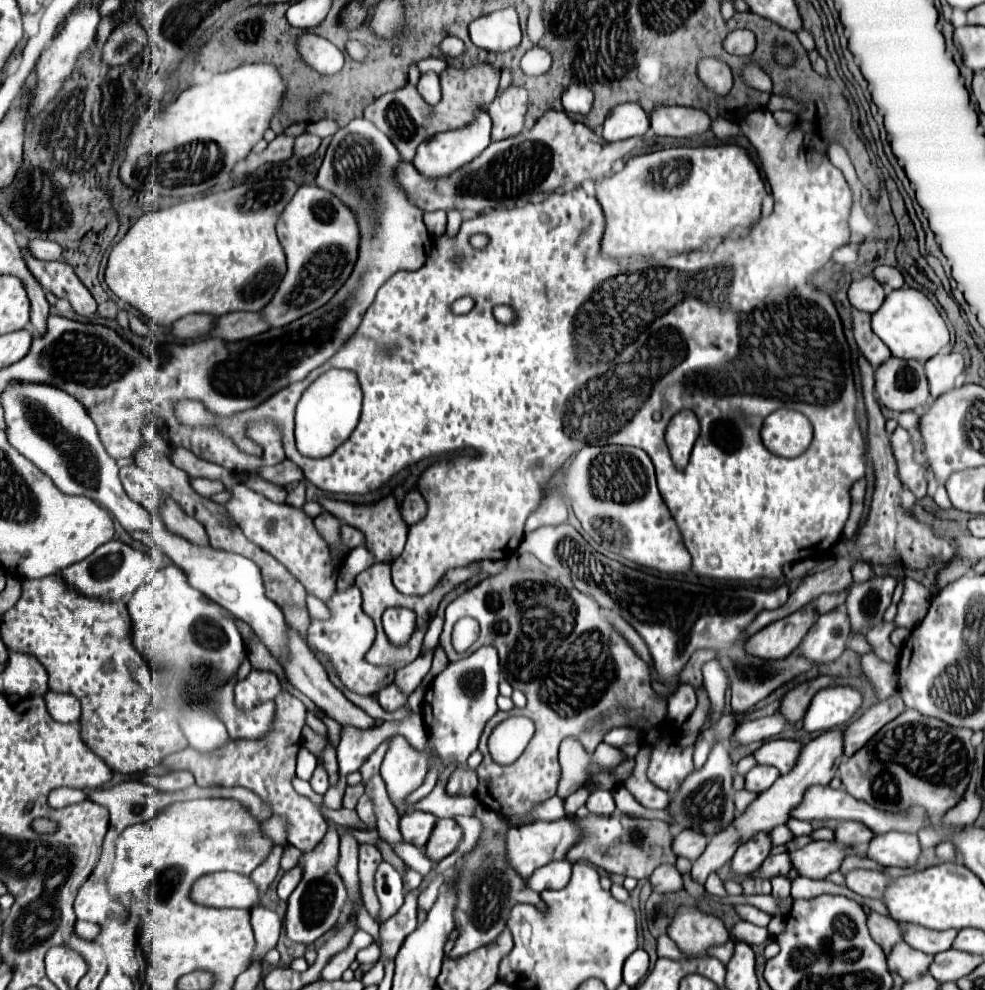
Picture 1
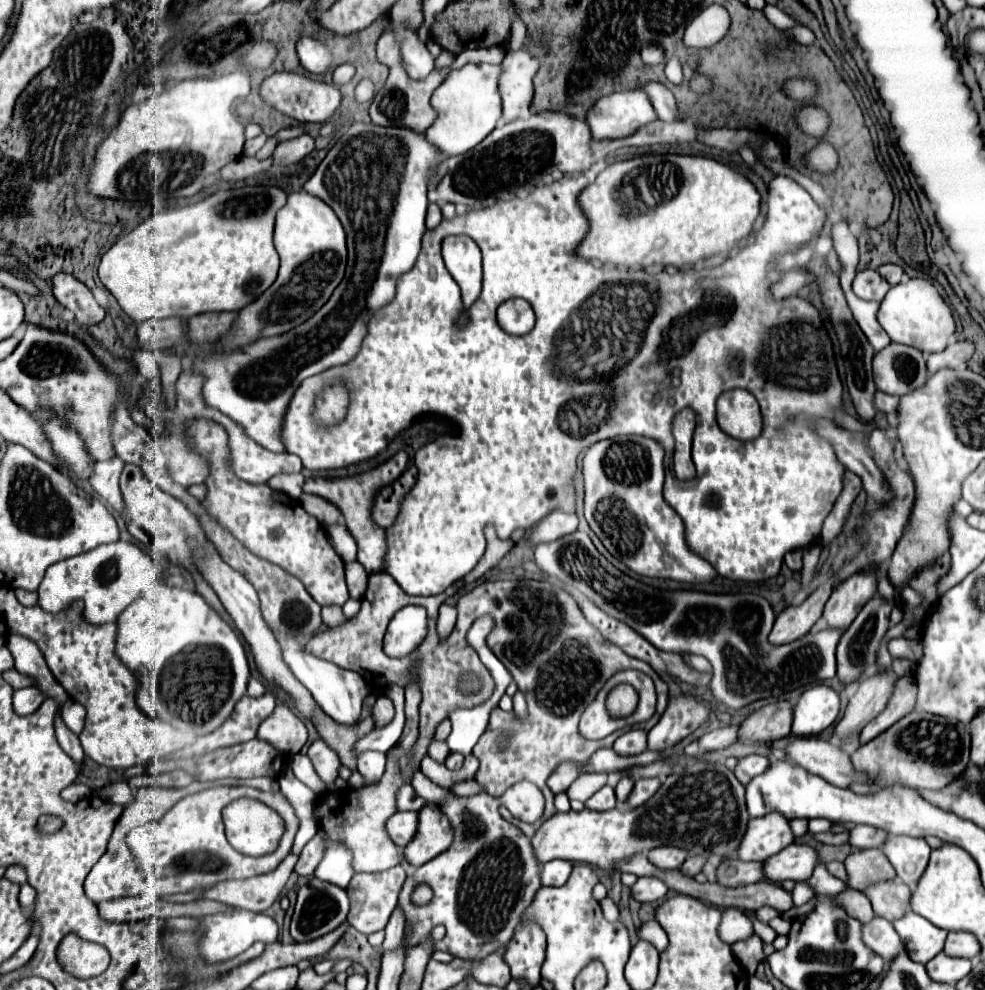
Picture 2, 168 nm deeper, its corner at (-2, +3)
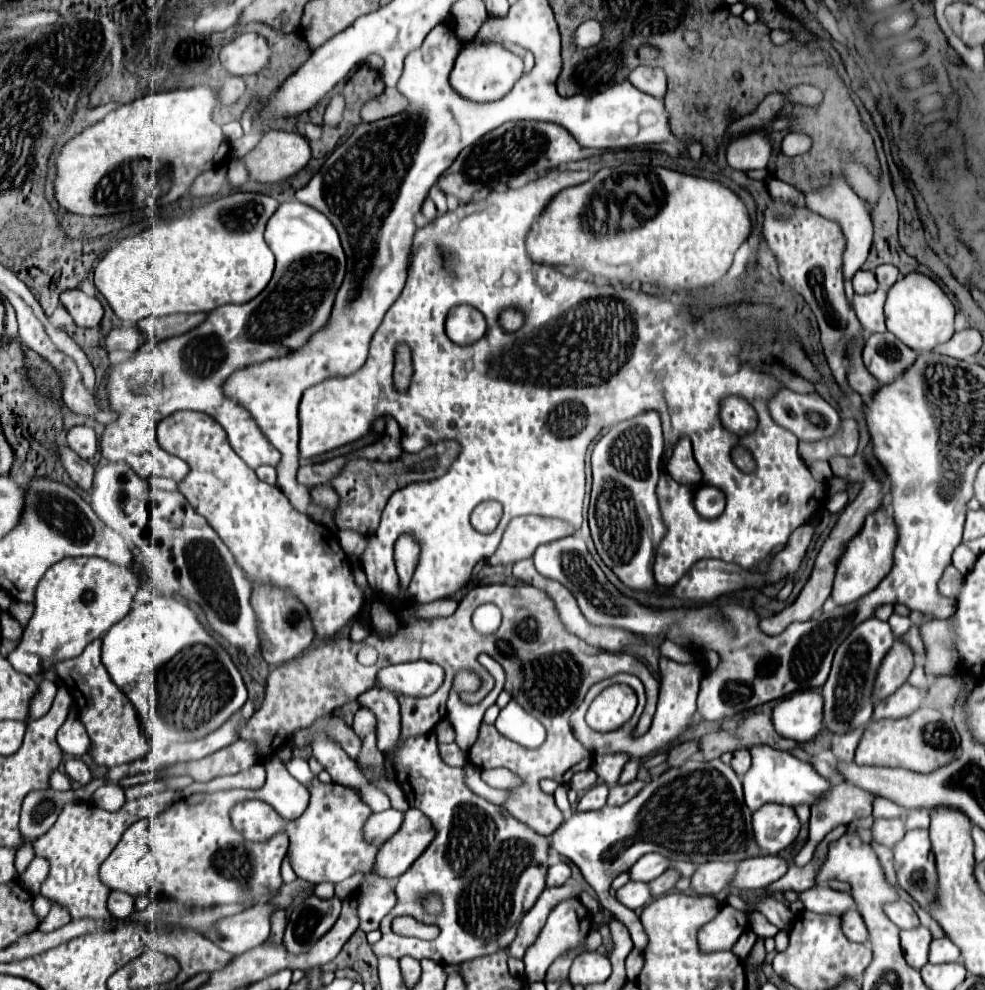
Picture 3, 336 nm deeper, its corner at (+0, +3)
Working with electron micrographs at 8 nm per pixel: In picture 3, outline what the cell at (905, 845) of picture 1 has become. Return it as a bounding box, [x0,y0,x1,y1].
[894,831,936,907]

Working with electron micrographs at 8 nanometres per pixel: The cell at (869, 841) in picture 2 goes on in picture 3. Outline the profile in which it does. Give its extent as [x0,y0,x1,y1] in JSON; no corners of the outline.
[872,819,906,847]

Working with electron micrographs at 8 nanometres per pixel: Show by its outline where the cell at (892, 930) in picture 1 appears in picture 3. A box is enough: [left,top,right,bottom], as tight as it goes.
[800,885,854,915]

